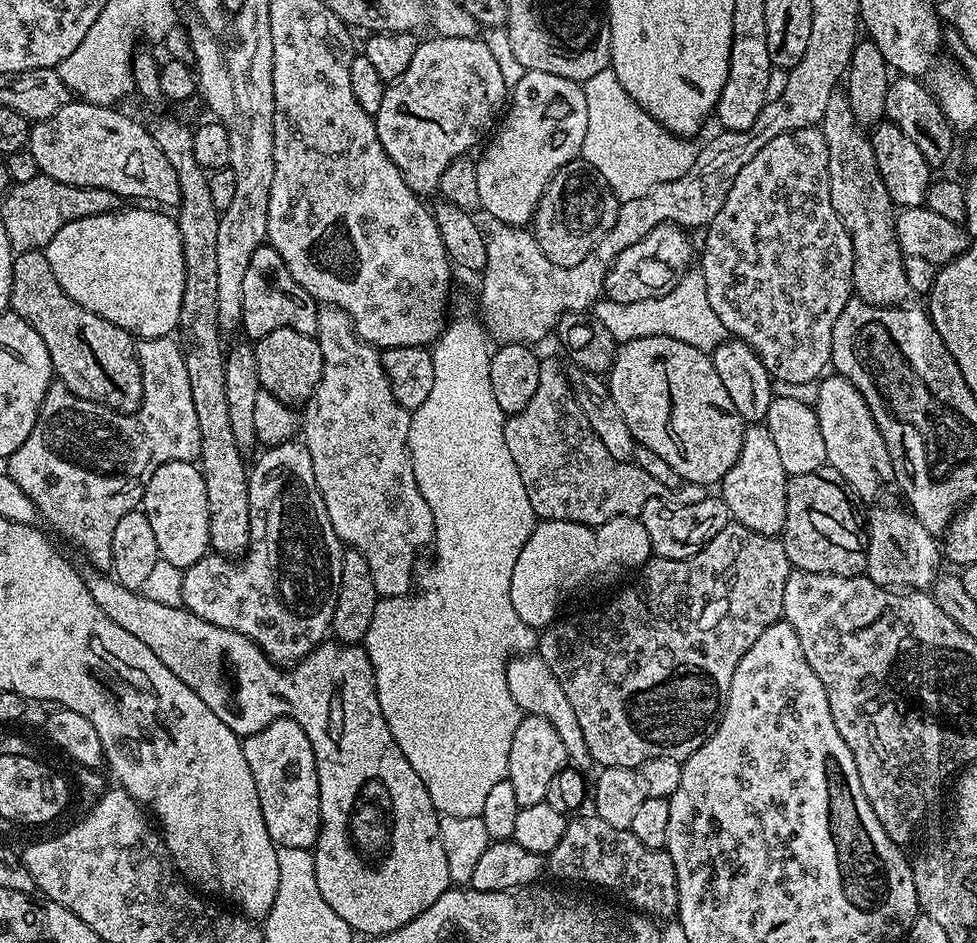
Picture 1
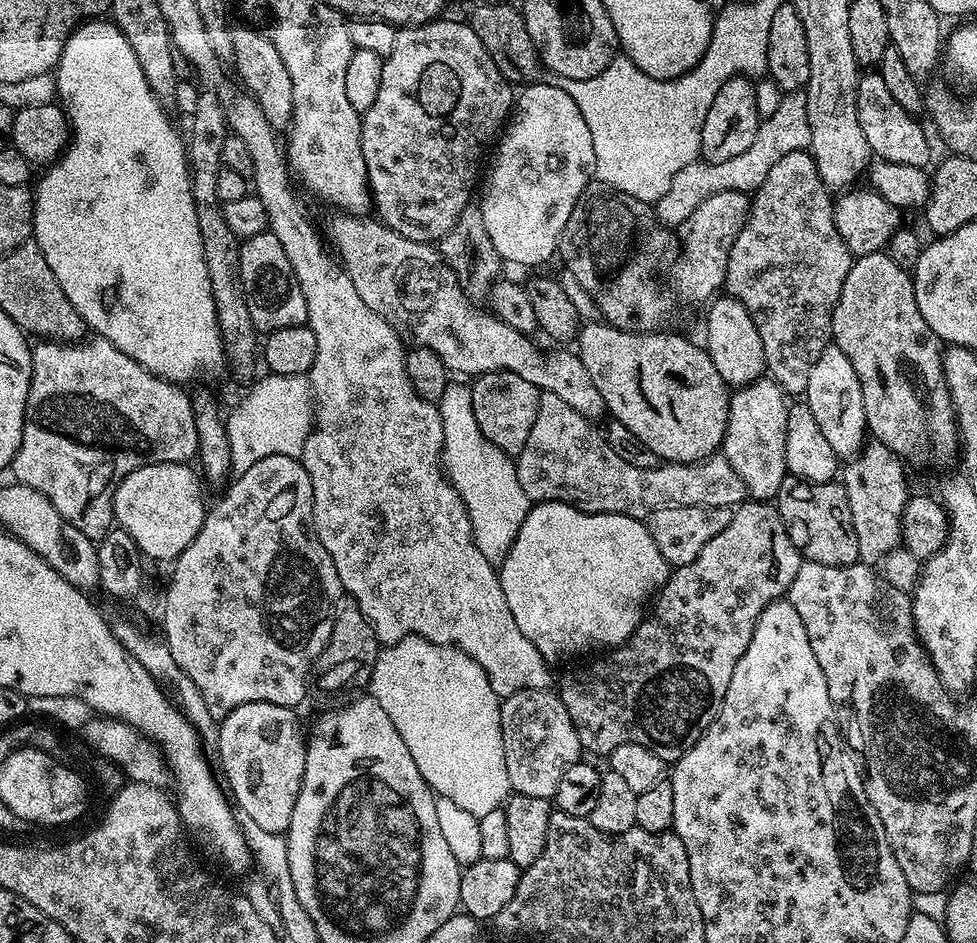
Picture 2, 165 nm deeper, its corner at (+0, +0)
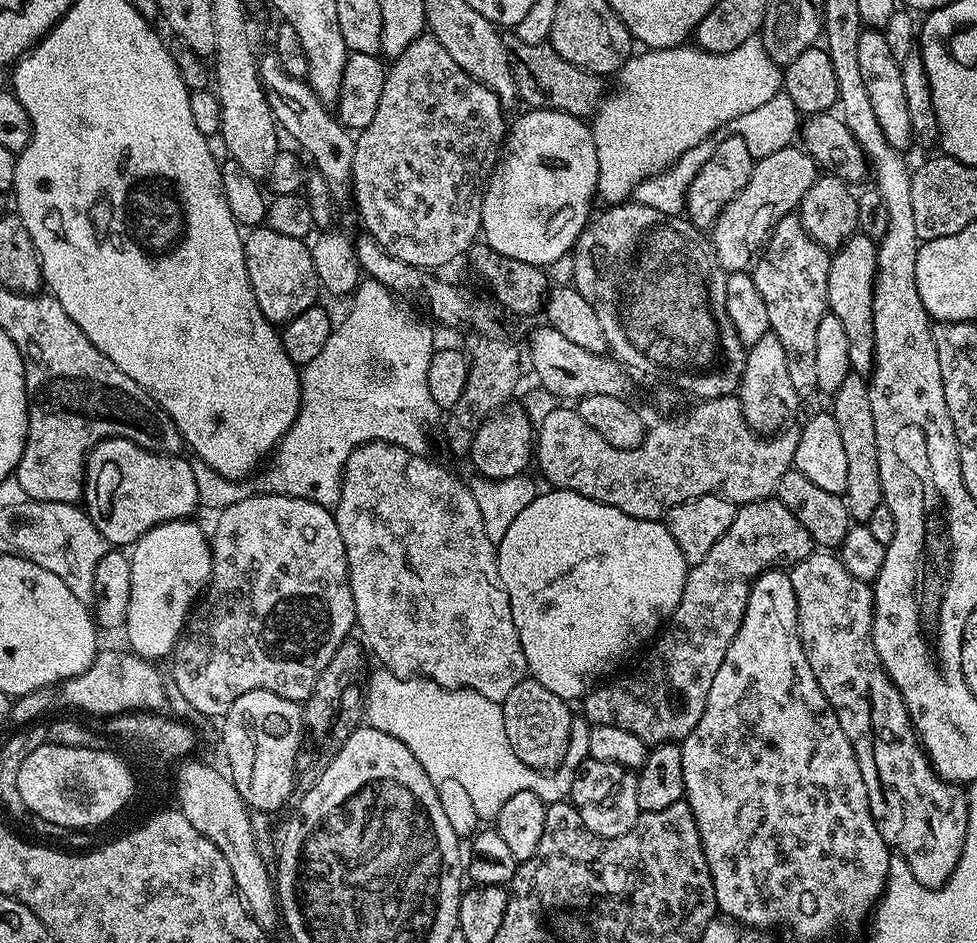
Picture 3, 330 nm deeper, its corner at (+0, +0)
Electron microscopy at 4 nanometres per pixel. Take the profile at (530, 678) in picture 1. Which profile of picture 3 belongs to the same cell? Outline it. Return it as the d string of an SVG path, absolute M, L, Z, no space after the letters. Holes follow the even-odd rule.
M374 440L366 444L360 445L359 448L353 448L347 453L346 459L342 464L342 479L340 482L340 497L336 502L334 509L334 515L338 522L338 530L342 534L342 542L344 543L344 549L346 550L346 558L348 559L348 578L347 582L352 591L352 597L354 598L354 610L356 611L356 624L358 625L358 632L362 637L363 643L367 645L372 652L381 660L383 667L387 671L392 672L396 676L415 676L417 674L423 674L427 679L433 680L435 684L440 685L442 688L471 688L472 691L482 694L486 698L492 700L493 705L503 705L504 700L510 694L510 690L514 690L514 686L518 686L528 676L528 663L526 662L526 654L522 650L522 642L518 638L518 630L514 626L514 614L510 610L510 598L506 594L504 589L504 583L502 578L498 574L498 562L496 561L496 549L497 545L490 542L490 538L486 538L486 526L482 526L482 510L478 510L478 502L474 502L474 494L471 487L467 483L463 484L454 473L448 468L443 468L440 464L435 464L432 460L427 460L427 455L418 452L407 452L402 446L397 444L390 444L383 440Z

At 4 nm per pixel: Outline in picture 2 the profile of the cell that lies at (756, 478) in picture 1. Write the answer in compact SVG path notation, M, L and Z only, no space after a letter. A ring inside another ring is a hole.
M771 378L745 384L729 395L728 425L722 454L730 466L734 466L753 500L775 501L785 476L789 475L786 466L786 418L789 407L786 394Z

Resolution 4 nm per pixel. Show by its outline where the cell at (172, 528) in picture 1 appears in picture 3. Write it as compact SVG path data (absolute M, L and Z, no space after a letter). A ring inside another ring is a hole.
M113 436L110 440L103 440L97 444L91 452L88 453L86 461L86 511L91 518L92 524L102 534L102 538L107 540L112 546L132 546L136 541L159 524L170 524L180 520L189 519L193 515L192 511L198 508L200 504L200 495L198 494L198 482L194 482L194 467L191 463L187 464L180 454L161 454L159 452L148 452L144 448L139 448L134 442L122 439L121 436Z

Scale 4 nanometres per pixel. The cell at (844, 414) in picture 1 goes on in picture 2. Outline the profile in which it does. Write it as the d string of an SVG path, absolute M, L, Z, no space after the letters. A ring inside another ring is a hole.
M835 346L824 348L817 362L814 362L804 403L810 406L810 412L816 419L826 442L830 442L830 450L834 450L837 457L851 458L864 447L868 423L862 402L862 386L858 382L858 374L854 374L854 366L850 366L850 358L846 358L846 354L842 354L840 348Z

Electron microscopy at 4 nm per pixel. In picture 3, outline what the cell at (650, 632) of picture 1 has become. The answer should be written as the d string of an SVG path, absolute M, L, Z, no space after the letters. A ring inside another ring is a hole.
M769 498L739 505L734 522L730 522L730 530L726 530L726 534L714 542L713 549L702 562L689 567L682 598L672 611L666 627L647 649L649 652L644 665L625 676L617 675L597 684L583 697L584 719L592 726L618 726L618 730L630 730L630 734L638 734L638 738L649 746L684 741L690 730L698 726L714 674L718 674L718 666L722 666L722 658L726 658L726 650L730 650L730 642L734 642L734 634L738 634L742 626L752 583L769 570L791 569L793 564L802 562L813 551L814 545L806 526L802 526L802 522L798 522L798 518L794 518L794 514L790 514L780 500Z

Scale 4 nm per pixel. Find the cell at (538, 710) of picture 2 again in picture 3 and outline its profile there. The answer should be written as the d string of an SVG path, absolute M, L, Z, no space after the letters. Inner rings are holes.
M526 678L505 698L502 705L504 710L504 725L506 738L510 738L510 746L518 758L526 766L535 768L537 772L547 773L547 768L559 769L568 753L568 743L572 737L573 709L569 701L558 698L558 694L550 694L546 686L536 680Z

